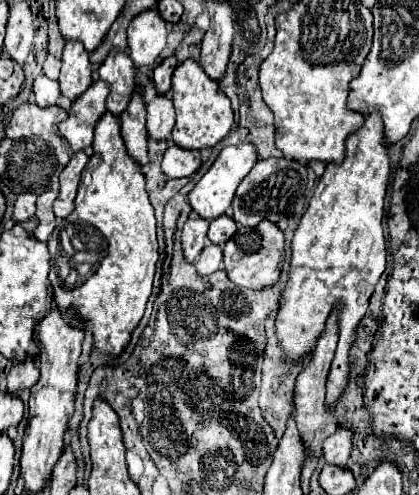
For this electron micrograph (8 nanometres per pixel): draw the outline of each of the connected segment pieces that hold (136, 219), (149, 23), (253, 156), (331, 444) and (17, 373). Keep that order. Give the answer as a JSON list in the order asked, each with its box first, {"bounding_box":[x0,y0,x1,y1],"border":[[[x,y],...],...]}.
[{"bounding_box":[47,88,159,354],"border":[[[135,88],[125,112],[121,114],[121,120],[119,116],[113,116],[109,112],[101,116],[101,122],[97,122],[95,140],[93,140],[95,154],[89,158],[81,174],[81,184],[75,198],[75,210],[65,220],[57,220],[57,226],[47,240],[47,246],[51,252],[49,280],[53,286],[57,306],[61,308],[61,312],[65,312],[63,314],[65,318],[73,318],[77,314],[77,318],[91,322],[93,346],[109,354],[121,354],[121,350],[127,346],[131,338],[131,332],[141,322],[145,304],[153,290],[153,278],[155,278],[155,268],[159,260],[159,252],[157,252],[159,246],[155,236],[155,214],[153,214],[149,196],[145,192],[145,176],[141,172],[141,166],[137,166],[137,162],[145,164],[149,160],[145,108],[147,104],[145,104],[143,92],[141,88]]]},{"bounding_box":[127,8,167,68],"border":[[[149,8],[149,12],[141,12],[141,16],[135,16],[127,28],[129,38],[129,50],[131,58],[137,68],[151,66],[161,50],[165,48],[167,40],[167,22],[161,20],[161,14],[157,8]]]},{"bounding_box":[189,144,259,220],"border":[[[237,144],[237,146],[223,148],[221,154],[217,156],[217,160],[213,162],[213,166],[207,170],[207,174],[189,192],[191,208],[207,220],[213,220],[213,218],[225,214],[231,206],[237,184],[241,184],[241,180],[251,172],[251,168],[257,160],[259,160],[259,156],[257,156],[257,148],[253,148],[253,144]]]},{"bounding_box":[323,426,353,468],"border":[[[339,426],[335,434],[325,438],[323,442],[323,456],[329,464],[345,468],[349,462],[349,454],[353,450],[353,432],[349,428]]]},{"bounding_box":[7,356,37,392],"border":[[[27,356],[21,364],[15,364],[7,374],[7,392],[17,392],[21,388],[31,388],[37,384],[37,360]]]}]

